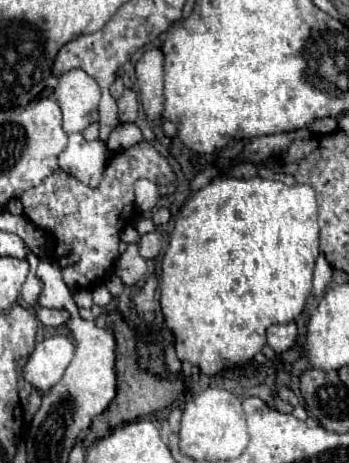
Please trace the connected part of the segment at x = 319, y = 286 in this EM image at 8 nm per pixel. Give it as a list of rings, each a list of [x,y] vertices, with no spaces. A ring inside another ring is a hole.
[[[321,253],[321,255],[317,257],[315,275],[313,275],[313,291],[311,291],[311,297],[313,297],[313,299],[317,299],[317,297],[321,297],[321,295],[325,293],[325,289],[327,289],[329,283],[331,283],[331,277],[333,277],[333,269],[331,269],[331,265],[327,263],[325,255]]]

